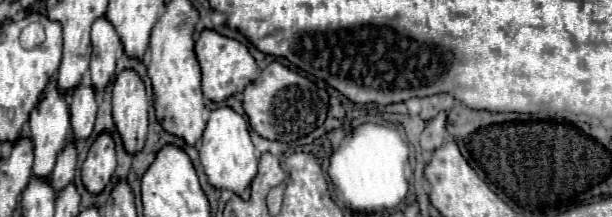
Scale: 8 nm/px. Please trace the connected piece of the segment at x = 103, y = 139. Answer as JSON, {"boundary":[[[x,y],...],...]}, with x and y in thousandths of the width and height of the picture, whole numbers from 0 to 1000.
{"boundary":[[[176,608],[157,627],[154,664],[144,691],[144,719],[134,756],[134,829],[147,885],[167,885],[180,839],[183,793],[190,783],[190,691],[186,636]]]}

